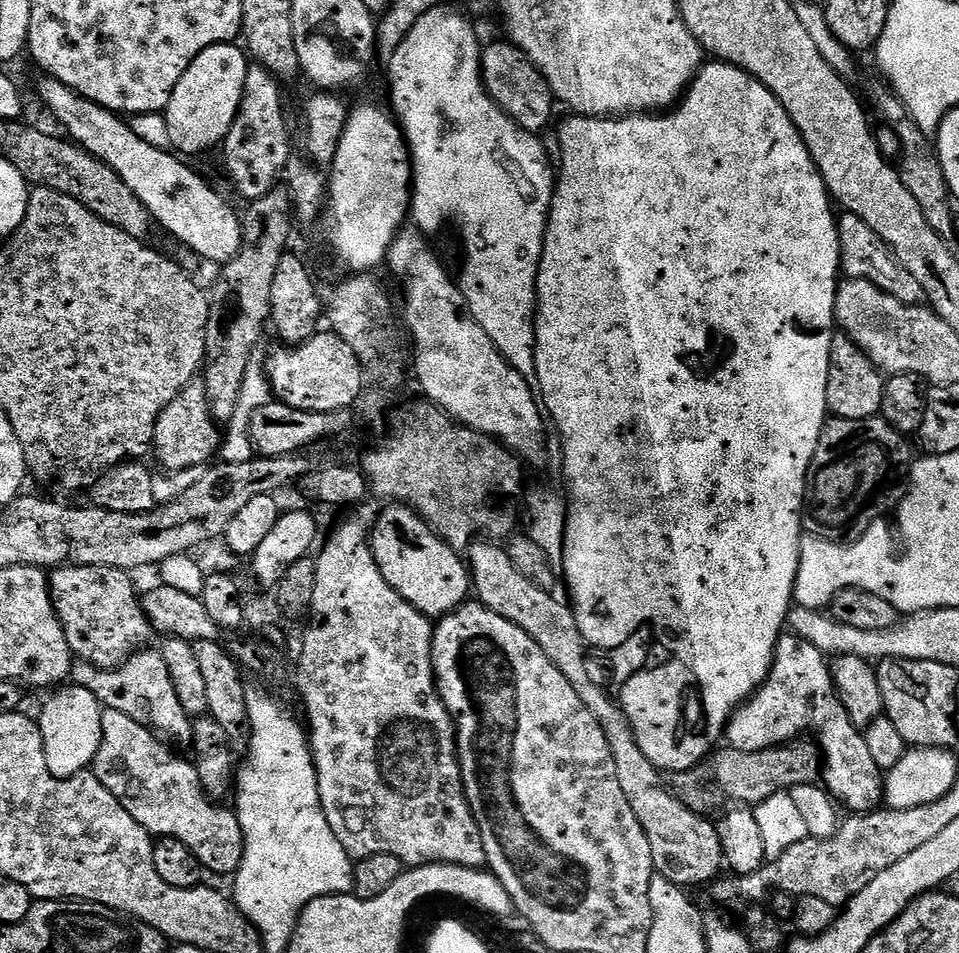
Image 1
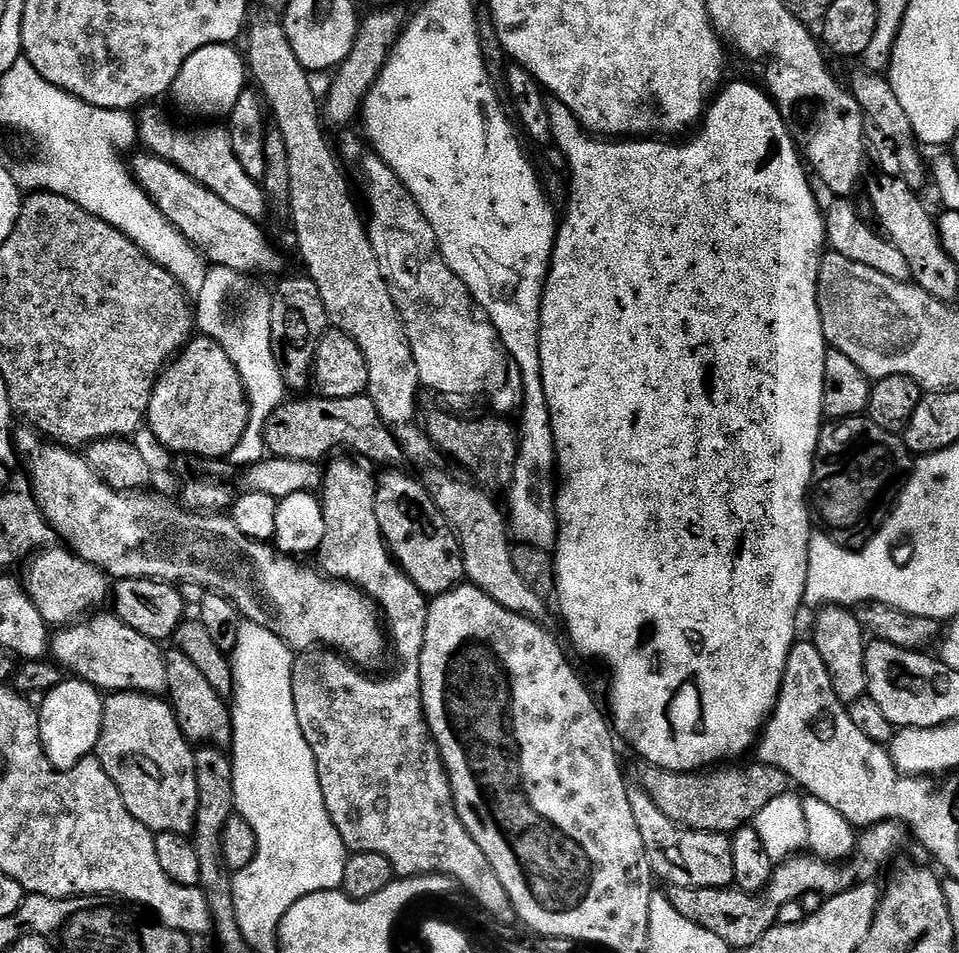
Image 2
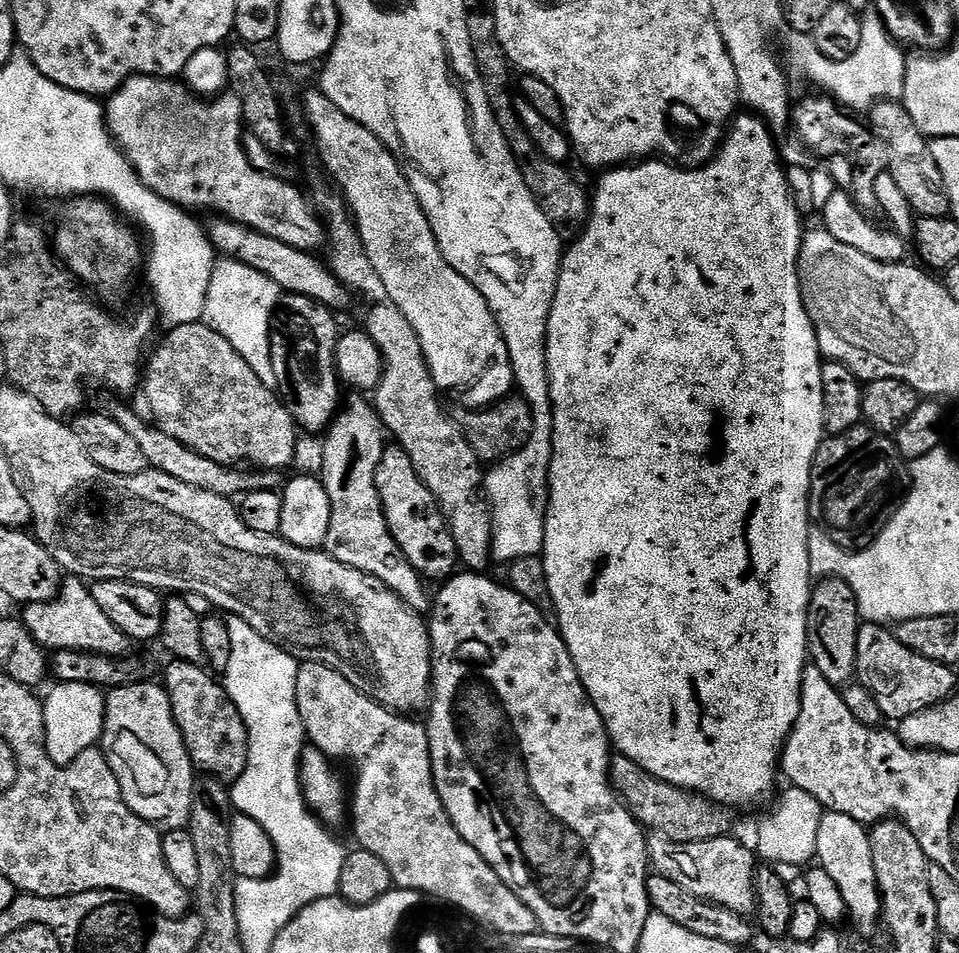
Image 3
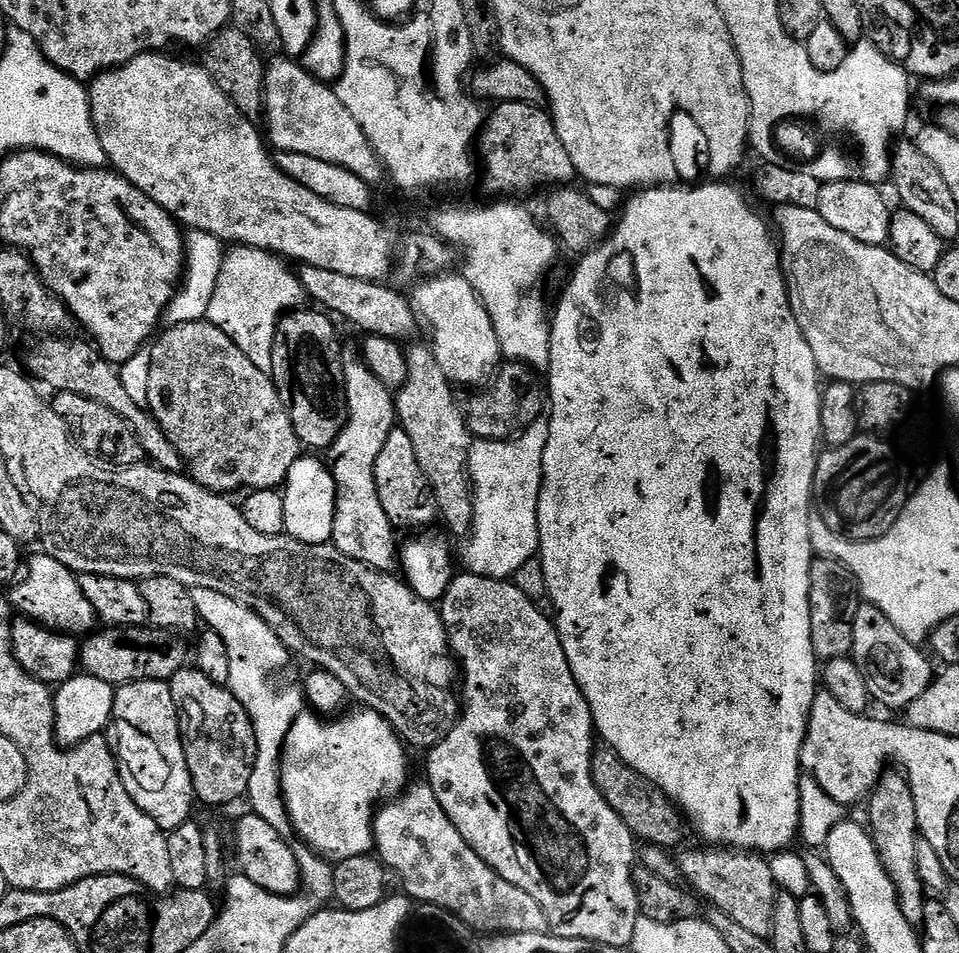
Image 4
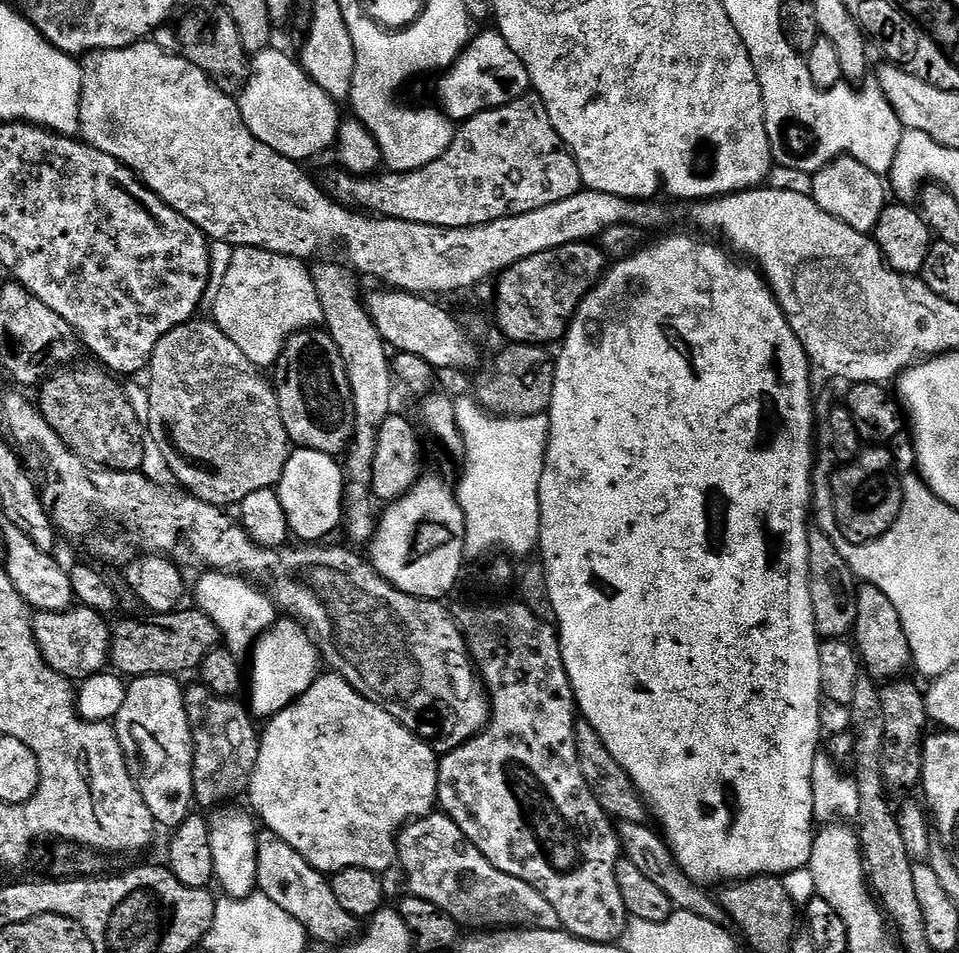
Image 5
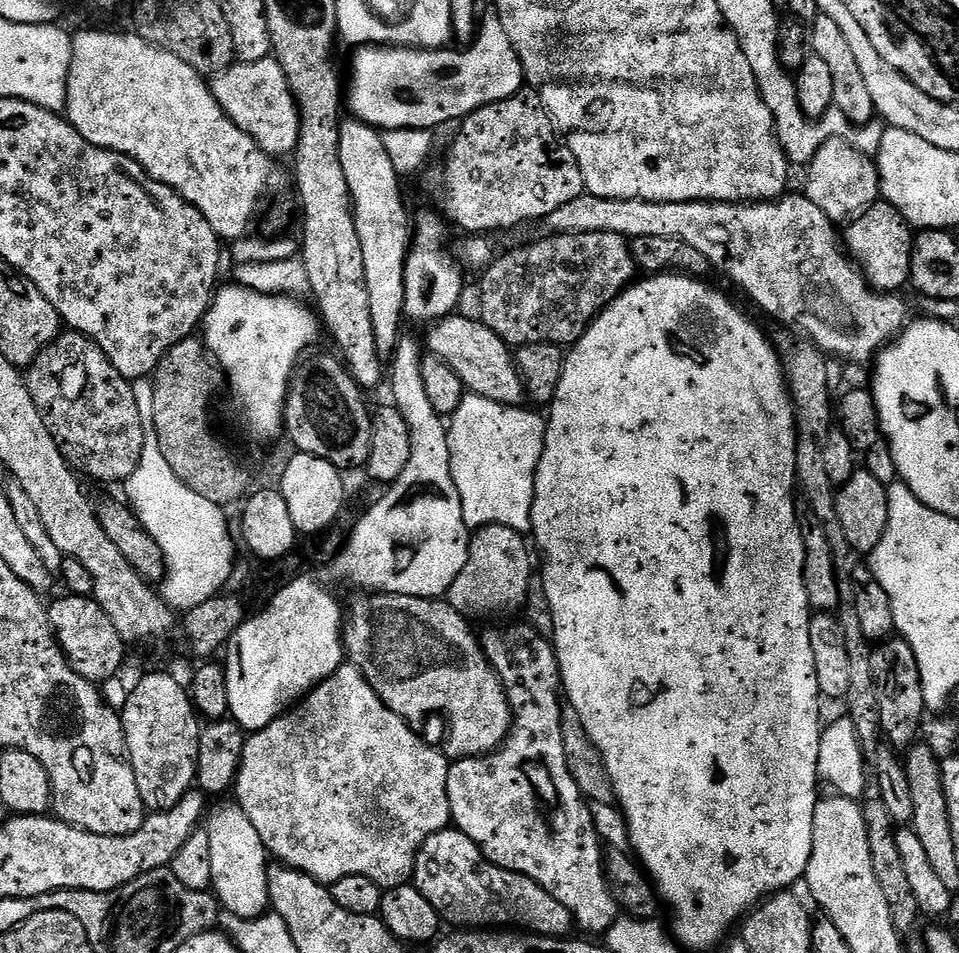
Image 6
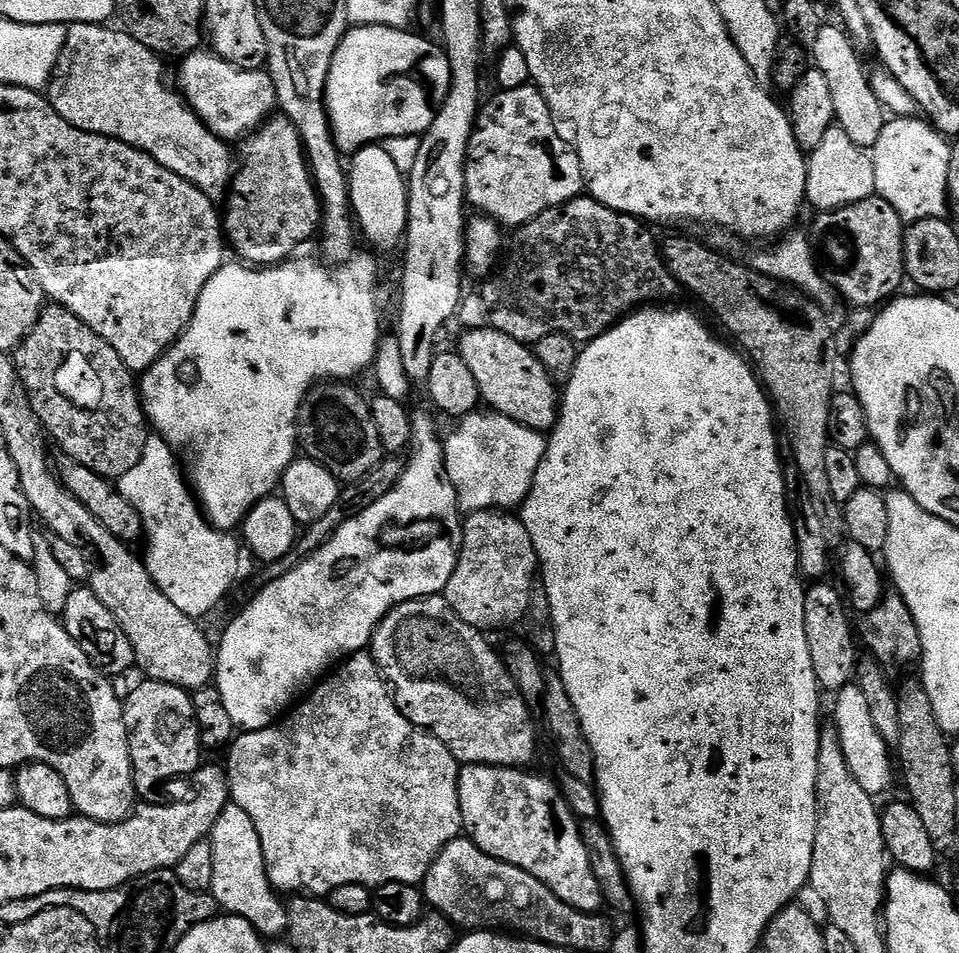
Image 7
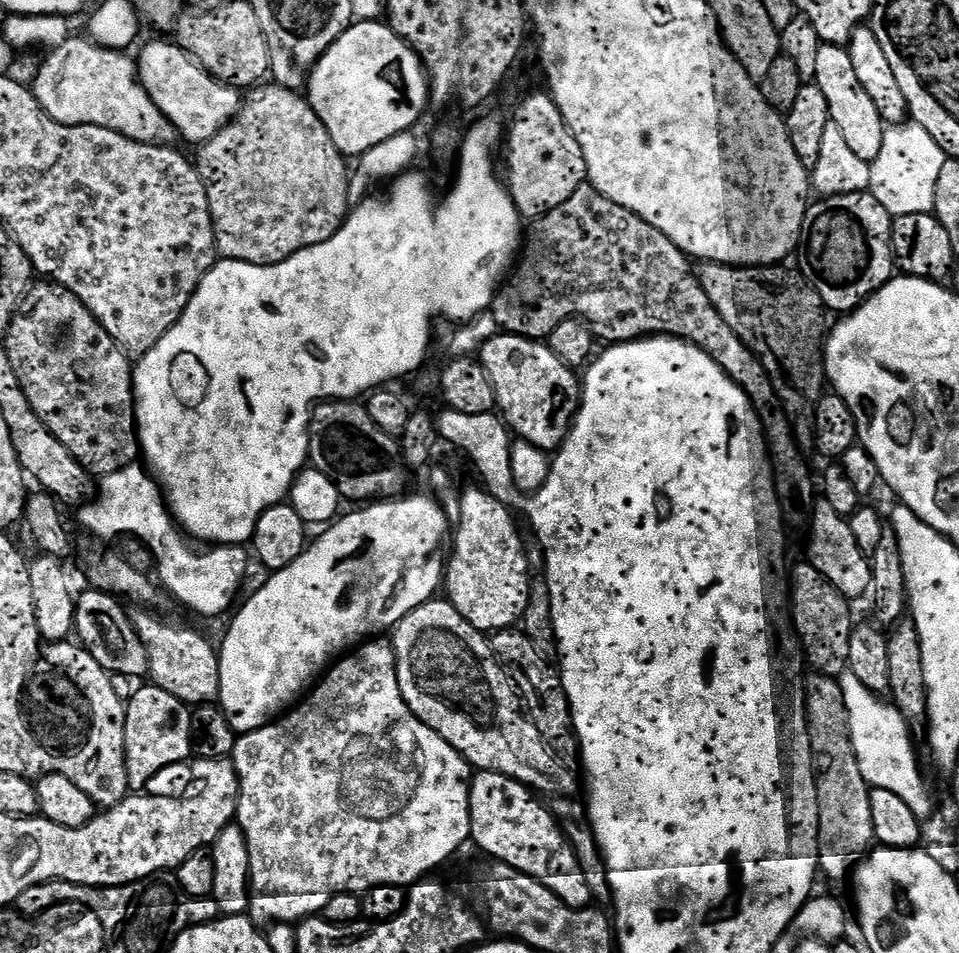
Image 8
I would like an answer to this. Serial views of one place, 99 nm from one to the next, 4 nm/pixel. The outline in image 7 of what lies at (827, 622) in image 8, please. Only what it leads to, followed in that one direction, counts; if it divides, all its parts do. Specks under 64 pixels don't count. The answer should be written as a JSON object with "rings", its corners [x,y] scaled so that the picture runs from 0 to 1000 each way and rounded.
{"rings":[[[848,612],[839,620],[840,674],[845,674],[845,695],[849,695],[851,715],[860,727],[871,728],[877,726],[883,718],[889,717],[895,696],[895,687],[893,688],[895,672],[891,666],[889,652],[888,655],[884,652],[885,639],[882,637],[877,618],[875,616],[872,618],[870,614],[863,612]]]}

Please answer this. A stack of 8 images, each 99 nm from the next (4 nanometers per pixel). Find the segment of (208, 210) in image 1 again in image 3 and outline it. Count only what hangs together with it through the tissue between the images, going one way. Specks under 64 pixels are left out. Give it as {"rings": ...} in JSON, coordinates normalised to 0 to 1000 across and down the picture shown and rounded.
{"rings":[[[233,229],[222,230],[222,235],[216,236],[215,242],[219,254],[225,259],[230,270],[238,270],[264,280],[277,292],[285,293],[293,307],[323,313],[336,321],[353,325],[369,315],[368,307],[360,302],[359,297],[342,280],[333,268],[316,264],[307,258],[298,258],[298,254],[290,254],[290,250],[282,250],[264,239],[252,237],[243,231]]]}

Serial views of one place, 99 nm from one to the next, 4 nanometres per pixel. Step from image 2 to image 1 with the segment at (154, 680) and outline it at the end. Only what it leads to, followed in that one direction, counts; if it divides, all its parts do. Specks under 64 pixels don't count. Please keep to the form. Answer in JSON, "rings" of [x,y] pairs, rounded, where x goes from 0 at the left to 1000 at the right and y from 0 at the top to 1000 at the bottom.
{"rings":[[[154,683],[141,685],[124,703],[101,703],[91,695],[80,696],[73,706],[74,717],[92,722],[105,740],[130,747],[146,760],[157,761],[168,769],[180,768],[192,779],[199,778],[201,752],[197,751],[190,737],[186,737],[186,728],[177,716],[177,703],[173,703],[173,695],[166,683]]]}

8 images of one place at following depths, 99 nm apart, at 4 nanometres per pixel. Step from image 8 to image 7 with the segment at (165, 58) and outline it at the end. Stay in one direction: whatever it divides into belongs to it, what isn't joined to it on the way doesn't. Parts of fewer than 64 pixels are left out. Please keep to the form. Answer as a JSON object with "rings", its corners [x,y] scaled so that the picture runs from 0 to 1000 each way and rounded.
{"rings":[[[205,52],[191,60],[188,67],[188,88],[186,95],[197,111],[206,120],[206,124],[216,132],[227,146],[235,149],[253,148],[264,142],[267,135],[274,131],[289,116],[288,95],[283,79],[270,71],[249,71],[220,52]]]}

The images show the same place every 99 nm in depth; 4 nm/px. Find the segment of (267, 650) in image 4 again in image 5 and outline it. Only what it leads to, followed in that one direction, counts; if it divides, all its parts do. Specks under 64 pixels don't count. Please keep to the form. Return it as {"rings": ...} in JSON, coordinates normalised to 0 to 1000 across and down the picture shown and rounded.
{"rings":[[[224,598],[210,601],[209,610],[204,613],[203,637],[215,643],[223,657],[227,657],[233,679],[239,680],[248,690],[258,689],[271,666],[290,650],[290,639],[283,624],[249,602]]]}

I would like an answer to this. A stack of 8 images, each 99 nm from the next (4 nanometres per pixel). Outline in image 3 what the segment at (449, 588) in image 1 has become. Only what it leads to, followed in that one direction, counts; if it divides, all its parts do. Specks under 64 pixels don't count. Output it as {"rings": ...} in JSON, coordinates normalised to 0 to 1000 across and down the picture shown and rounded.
{"rings":[[[401,469],[398,485],[394,485],[392,509],[398,527],[400,546],[411,569],[415,569],[428,594],[432,594],[432,598],[447,610],[459,611],[472,603],[474,596],[471,595],[477,595],[478,592],[473,565],[459,537],[459,532],[455,530],[453,518],[448,518],[440,502],[436,502],[432,485],[428,485],[428,476],[423,476],[421,470]]]}

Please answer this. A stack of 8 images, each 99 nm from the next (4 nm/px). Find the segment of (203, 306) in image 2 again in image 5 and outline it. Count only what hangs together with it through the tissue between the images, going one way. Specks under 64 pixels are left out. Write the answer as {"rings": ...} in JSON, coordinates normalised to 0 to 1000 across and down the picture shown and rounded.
{"rings":[[[269,259],[243,261],[235,295],[219,320],[219,327],[222,339],[272,388],[287,385],[296,360],[307,349],[334,344],[338,339],[324,280],[316,273]]]}

